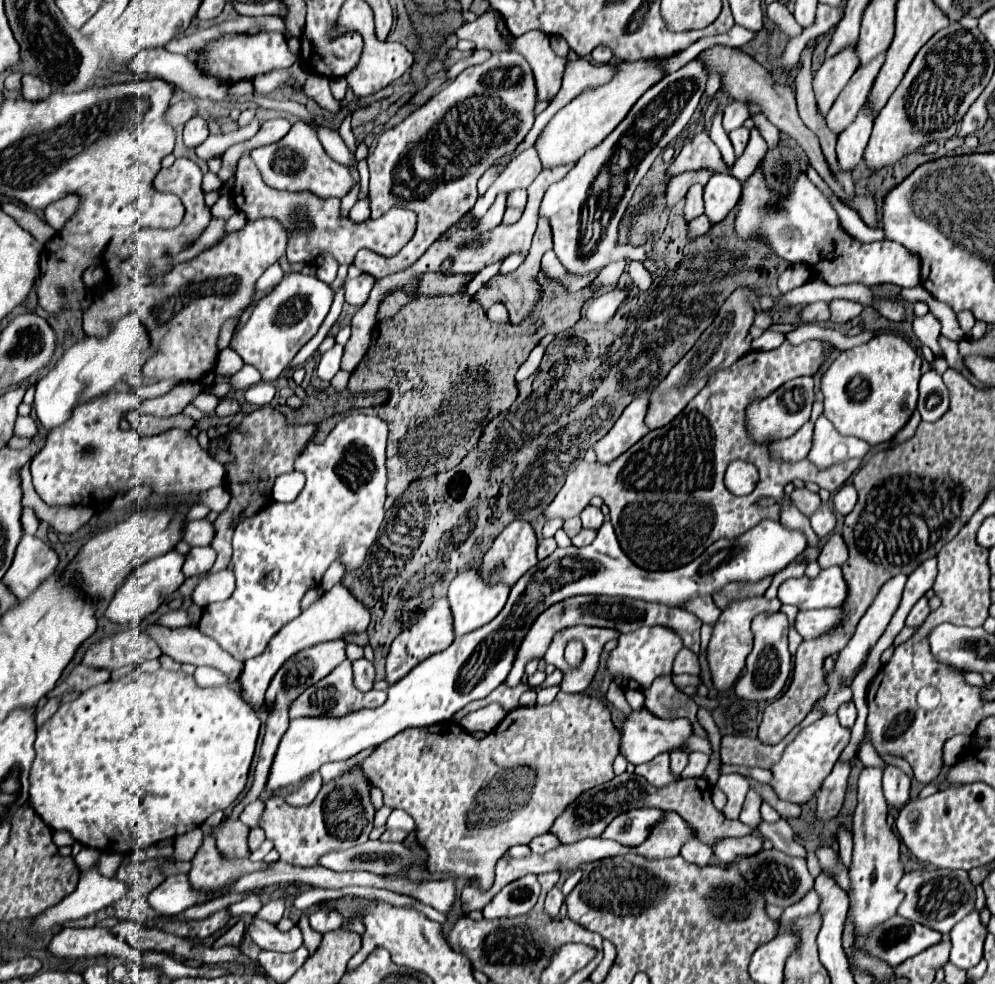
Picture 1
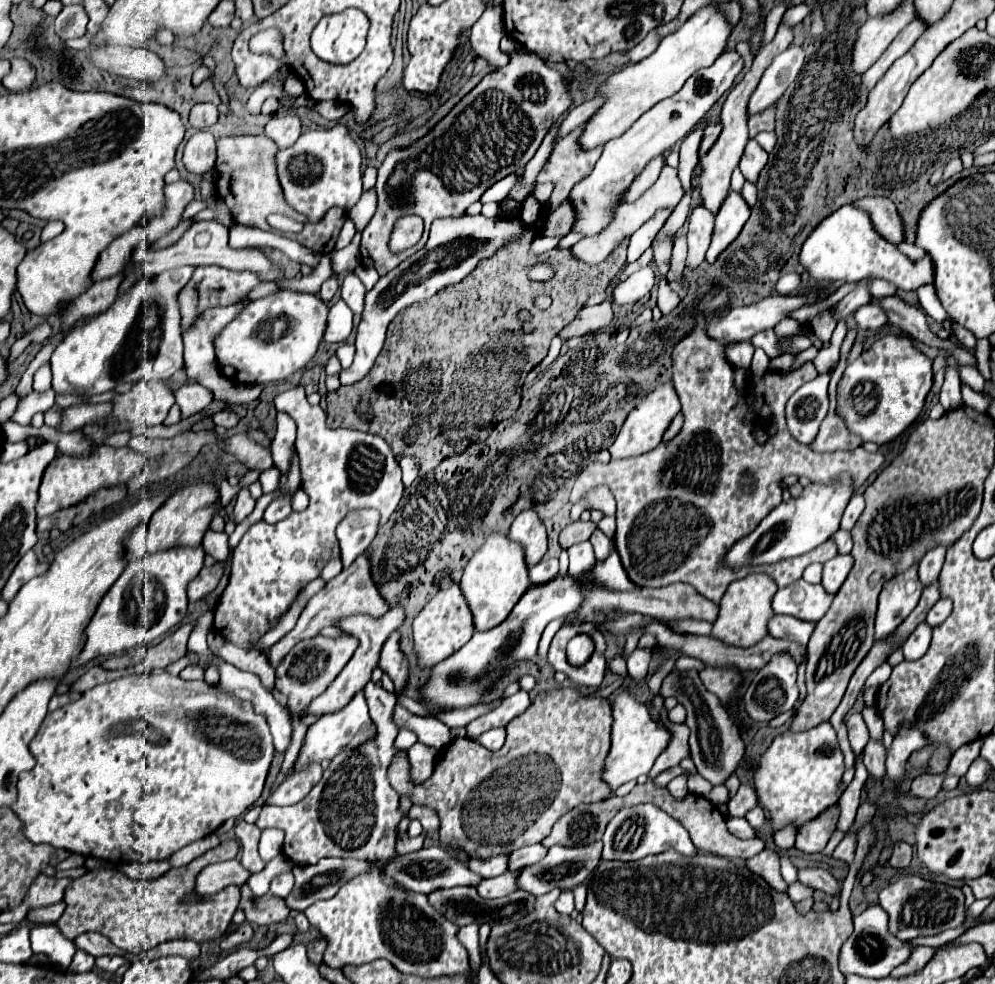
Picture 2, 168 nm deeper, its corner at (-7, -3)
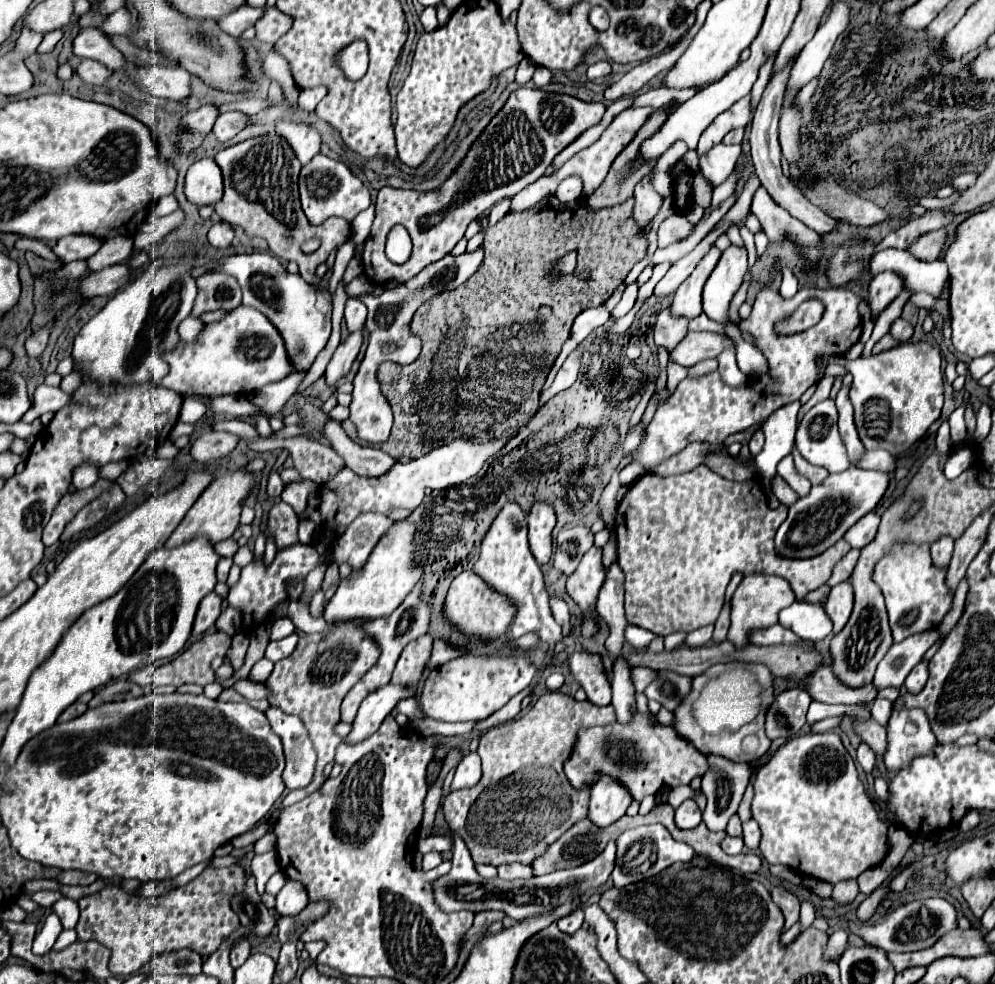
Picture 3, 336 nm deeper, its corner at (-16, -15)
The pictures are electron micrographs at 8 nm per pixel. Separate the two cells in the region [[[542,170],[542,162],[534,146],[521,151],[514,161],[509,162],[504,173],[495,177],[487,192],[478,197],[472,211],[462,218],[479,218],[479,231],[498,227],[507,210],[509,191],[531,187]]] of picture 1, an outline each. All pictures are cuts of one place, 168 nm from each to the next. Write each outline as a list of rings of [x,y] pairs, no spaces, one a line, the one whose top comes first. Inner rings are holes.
[[[534,146],[521,151],[514,161],[509,162],[504,173],[495,177],[494,183],[489,186],[487,192],[478,197],[472,211],[465,213],[462,218],[472,219],[485,216],[485,212],[490,209],[500,192],[531,187],[542,170],[542,162]]]
[[[509,191],[500,192],[496,196],[490,209],[485,212],[485,216],[479,218],[479,231],[489,231],[489,229],[494,229],[502,223],[503,216],[507,210],[508,196]]]

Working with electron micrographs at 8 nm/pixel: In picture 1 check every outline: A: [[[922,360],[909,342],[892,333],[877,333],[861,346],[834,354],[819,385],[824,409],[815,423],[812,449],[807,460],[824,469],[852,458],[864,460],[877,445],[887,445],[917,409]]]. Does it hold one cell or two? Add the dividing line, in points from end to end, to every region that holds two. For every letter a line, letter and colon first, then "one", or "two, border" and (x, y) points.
A: two, border (823, 413), (837, 431), (843, 435), (860, 437), (872, 448)

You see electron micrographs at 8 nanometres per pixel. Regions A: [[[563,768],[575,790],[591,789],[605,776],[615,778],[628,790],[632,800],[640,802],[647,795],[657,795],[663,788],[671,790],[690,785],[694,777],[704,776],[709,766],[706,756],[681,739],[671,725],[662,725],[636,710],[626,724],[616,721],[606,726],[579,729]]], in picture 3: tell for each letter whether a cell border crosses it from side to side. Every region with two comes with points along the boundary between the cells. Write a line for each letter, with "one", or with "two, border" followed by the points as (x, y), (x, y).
A: one

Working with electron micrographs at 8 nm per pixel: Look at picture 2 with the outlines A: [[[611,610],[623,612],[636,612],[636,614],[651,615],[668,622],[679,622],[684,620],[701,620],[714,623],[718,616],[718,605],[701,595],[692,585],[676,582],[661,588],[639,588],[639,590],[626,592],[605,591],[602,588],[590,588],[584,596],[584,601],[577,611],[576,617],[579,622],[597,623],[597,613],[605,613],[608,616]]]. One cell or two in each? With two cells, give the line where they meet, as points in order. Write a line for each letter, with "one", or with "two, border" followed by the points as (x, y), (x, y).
A: one

